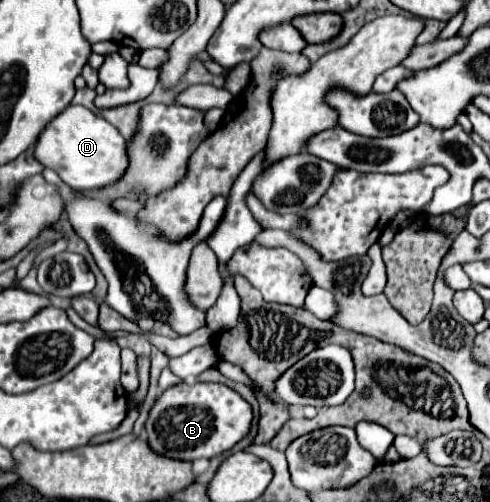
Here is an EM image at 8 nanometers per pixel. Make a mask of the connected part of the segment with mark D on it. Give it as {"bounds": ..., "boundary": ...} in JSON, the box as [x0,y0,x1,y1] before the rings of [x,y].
{"bounds":[33,105,127,191],"boundary":[[[69,105],[41,131],[33,157],[45,169],[53,169],[65,185],[77,191],[93,191],[119,181],[127,169],[127,139],[103,117],[83,105]]]}

